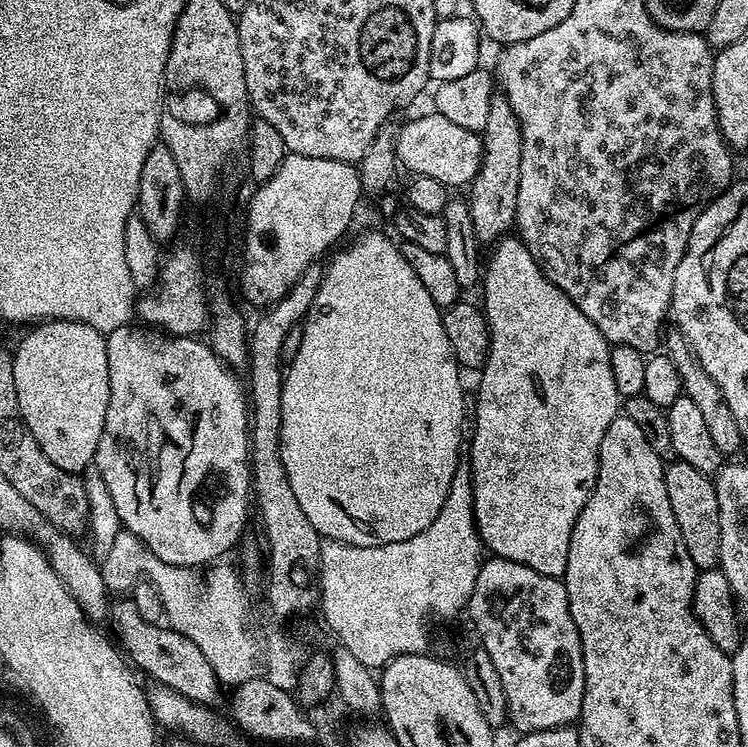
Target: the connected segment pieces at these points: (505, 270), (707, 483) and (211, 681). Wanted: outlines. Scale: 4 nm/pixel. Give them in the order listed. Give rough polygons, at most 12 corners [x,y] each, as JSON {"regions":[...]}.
{"regions":[[[524,241],[482,272],[471,429],[493,557],[563,577],[622,412]],[[679,458],[665,467],[682,542],[698,570],[720,562],[713,477]],[[131,598],[110,608],[119,647],[141,673],[199,704],[222,683],[202,650]]]}

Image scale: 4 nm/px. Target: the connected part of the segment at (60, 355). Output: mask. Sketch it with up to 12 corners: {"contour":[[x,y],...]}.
{"contour":[[35,325],[14,348],[42,454],[93,467],[110,406],[105,333]]}

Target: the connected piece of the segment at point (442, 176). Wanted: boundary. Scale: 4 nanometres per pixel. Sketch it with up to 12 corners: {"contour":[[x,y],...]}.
{"contour":[[438,114],[396,138],[409,173],[456,190],[484,157],[481,133]]}

